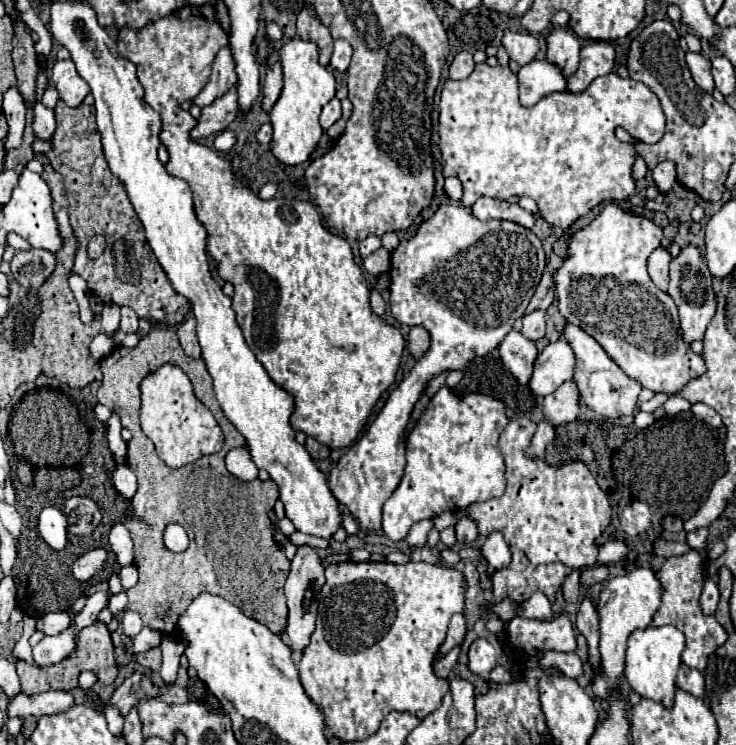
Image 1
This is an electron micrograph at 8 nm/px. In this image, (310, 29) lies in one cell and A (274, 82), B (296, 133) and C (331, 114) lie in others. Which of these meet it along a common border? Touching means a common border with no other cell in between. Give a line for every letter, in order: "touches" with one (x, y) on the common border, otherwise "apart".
A: apart
B: touches (318, 49)
C: apart

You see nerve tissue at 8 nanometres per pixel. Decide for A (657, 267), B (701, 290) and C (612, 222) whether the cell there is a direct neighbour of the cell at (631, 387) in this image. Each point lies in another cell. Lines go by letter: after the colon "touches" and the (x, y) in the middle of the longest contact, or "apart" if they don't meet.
A: apart
B: apart
C: touches (606, 352)

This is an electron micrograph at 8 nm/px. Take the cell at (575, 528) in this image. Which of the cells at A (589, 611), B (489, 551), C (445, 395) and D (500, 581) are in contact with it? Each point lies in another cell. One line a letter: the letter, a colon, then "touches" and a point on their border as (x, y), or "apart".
A: apart
B: touches (501, 535)
C: touches (504, 471)
D: touches (539, 564)

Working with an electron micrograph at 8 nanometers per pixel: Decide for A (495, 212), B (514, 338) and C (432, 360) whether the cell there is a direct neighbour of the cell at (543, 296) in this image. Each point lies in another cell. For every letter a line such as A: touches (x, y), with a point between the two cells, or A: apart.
A: apart
B: apart
C: touches (534, 292)

